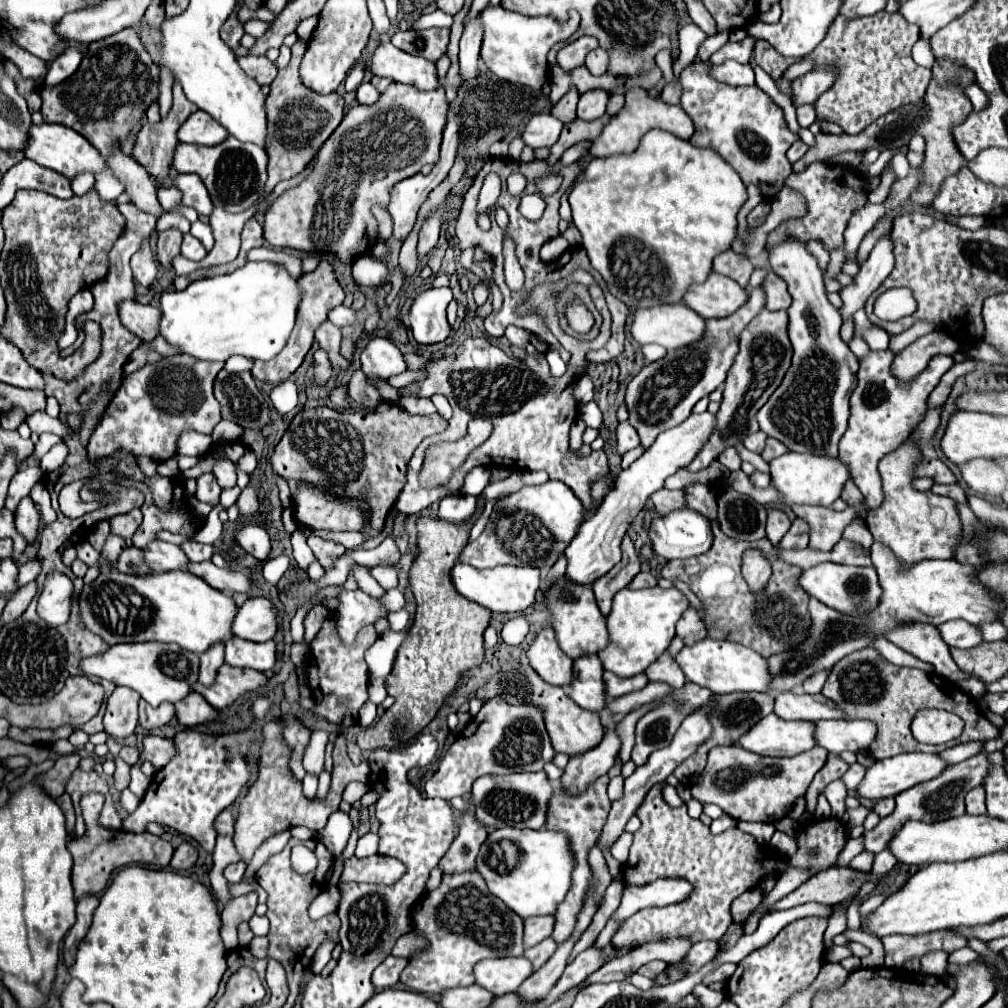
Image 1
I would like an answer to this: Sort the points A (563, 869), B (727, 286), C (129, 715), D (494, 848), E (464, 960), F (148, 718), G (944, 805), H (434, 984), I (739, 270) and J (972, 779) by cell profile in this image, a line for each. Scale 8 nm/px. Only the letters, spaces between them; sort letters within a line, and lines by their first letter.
A D
B
C
E H
F
G J
I

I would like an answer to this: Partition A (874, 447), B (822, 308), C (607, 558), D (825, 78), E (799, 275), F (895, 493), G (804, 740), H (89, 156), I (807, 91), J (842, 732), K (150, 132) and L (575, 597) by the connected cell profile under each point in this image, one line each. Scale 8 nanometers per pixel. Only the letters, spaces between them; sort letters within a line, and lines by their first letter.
A
B E
C
D I
F
G
H
J
K
L

